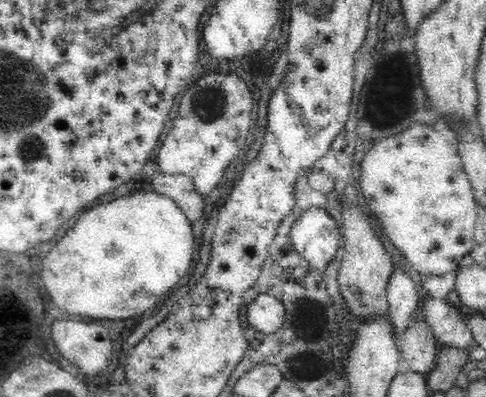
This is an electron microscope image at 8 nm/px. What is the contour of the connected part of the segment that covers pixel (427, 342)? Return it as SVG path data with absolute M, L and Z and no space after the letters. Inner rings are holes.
M416 315L407 332L403 334L401 357L407 368L419 374L429 374L435 368L439 345L429 325Z

